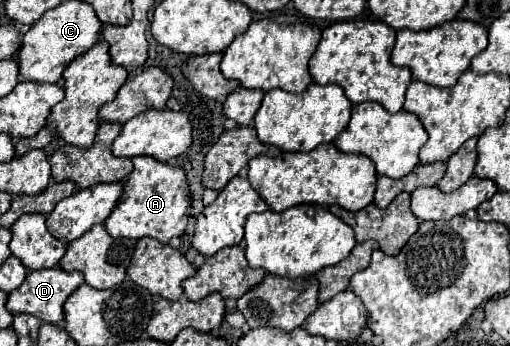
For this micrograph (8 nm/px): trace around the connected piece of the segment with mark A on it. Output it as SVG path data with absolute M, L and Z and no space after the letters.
M134 156L132 162L134 170L130 172L124 184L124 194L118 206L108 216L108 220L104 222L108 234L114 238L130 240L150 236L162 244L166 244L174 236L182 236L190 210L190 190L184 170L146 156Z

